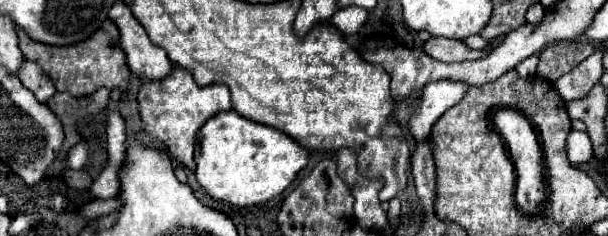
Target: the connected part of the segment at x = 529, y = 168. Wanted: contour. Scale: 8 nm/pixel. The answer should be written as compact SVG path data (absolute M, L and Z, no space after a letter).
M499 109L495 113L495 117L493 117L493 125L495 125L497 133L501 133L503 141L507 143L507 147L511 149L511 159L513 159L515 171L517 171L515 201L525 213L535 213L535 209L539 209L545 203L545 199L547 199L547 185L545 185L545 177L541 175L543 153L539 149L539 143L537 143L537 137L533 133L533 127L525 119L525 115L521 115L515 109Z

